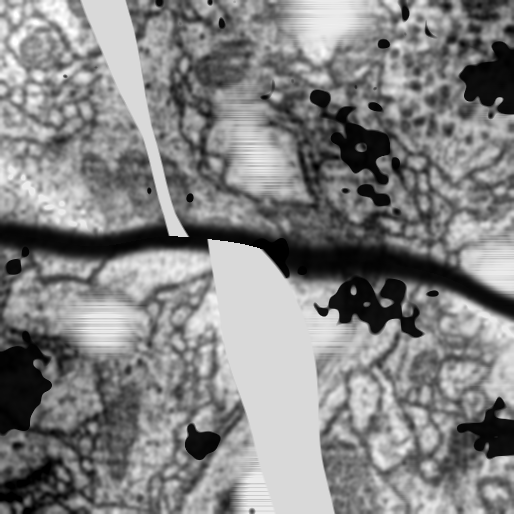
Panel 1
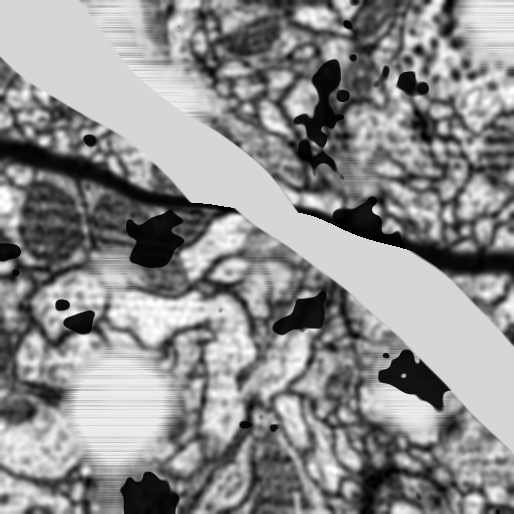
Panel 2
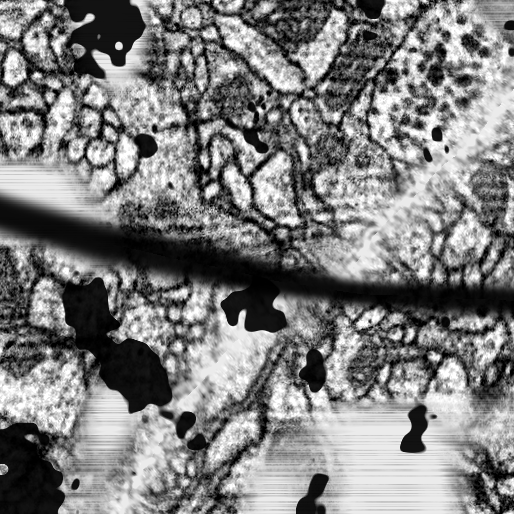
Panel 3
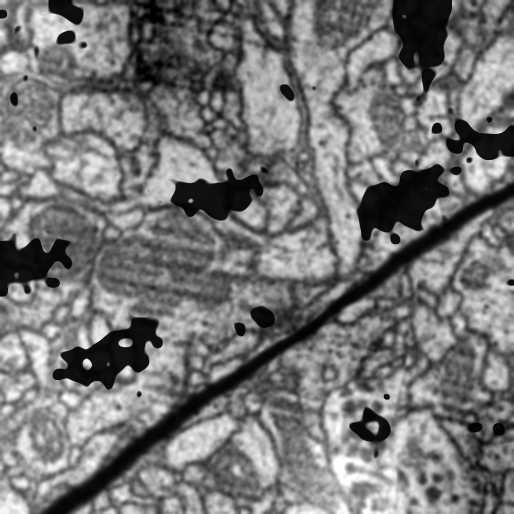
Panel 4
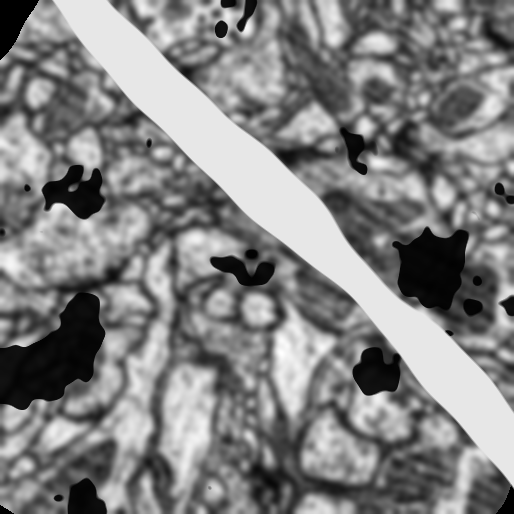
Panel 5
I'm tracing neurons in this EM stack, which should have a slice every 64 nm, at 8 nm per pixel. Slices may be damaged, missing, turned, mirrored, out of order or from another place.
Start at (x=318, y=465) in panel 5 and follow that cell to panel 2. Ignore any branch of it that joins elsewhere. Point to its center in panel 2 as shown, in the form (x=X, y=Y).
(x=71, y=365)

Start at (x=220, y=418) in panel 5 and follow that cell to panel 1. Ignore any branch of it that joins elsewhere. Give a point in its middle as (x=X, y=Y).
(x=204, y=363)

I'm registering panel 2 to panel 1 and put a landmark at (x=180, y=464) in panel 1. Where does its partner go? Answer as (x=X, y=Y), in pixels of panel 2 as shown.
(x=182, y=488)

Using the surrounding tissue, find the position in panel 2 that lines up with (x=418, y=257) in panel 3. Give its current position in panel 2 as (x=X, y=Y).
(x=426, y=221)

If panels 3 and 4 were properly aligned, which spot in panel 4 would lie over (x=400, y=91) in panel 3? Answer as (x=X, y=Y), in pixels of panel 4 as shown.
(x=345, y=439)

